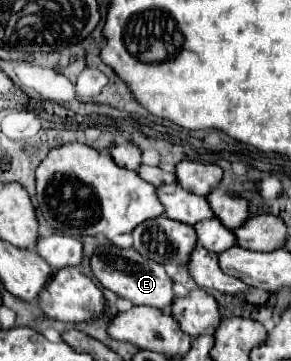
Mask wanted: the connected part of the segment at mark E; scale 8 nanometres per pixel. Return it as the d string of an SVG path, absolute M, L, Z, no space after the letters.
M115 245L99 247L97 253L91 255L91 271L105 289L129 299L133 305L153 305L157 309L165 309L173 301L173 281L165 273L163 265L145 259L135 249L121 249Z

